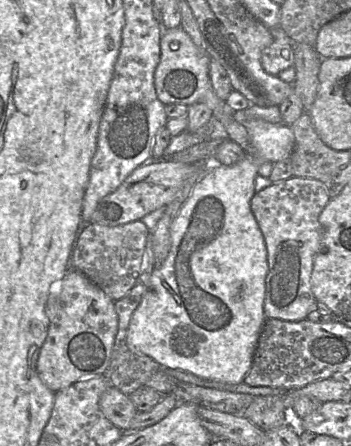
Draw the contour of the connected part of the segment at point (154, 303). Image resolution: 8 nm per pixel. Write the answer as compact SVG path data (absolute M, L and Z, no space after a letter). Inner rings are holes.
M252 119L243 123L243 126L250 140L244 158L230 166L211 158L212 166L195 184L171 225L168 256L152 272L148 288L131 317L127 331L130 349L151 357L162 366L231 384L243 382L249 372L266 320L264 300L268 273L267 248L250 205L256 193L255 179L261 164L290 159L295 146L294 133L285 124Z

